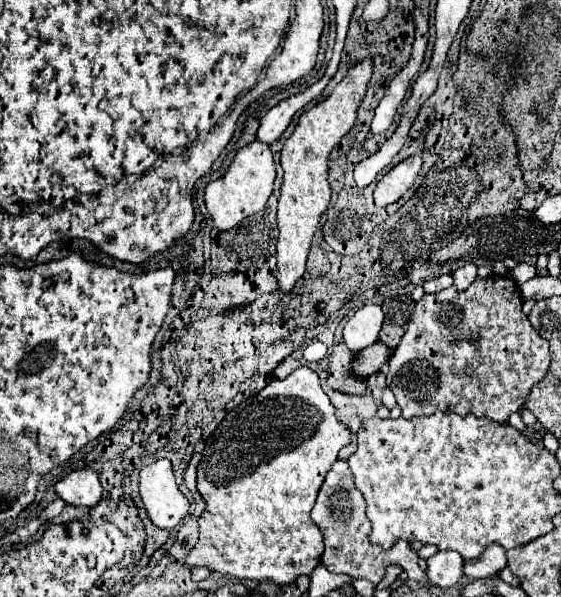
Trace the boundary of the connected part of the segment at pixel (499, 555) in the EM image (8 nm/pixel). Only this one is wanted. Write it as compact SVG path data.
M489 545L479 557L465 561L465 575L471 579L483 579L503 571L505 567L507 567L505 549L501 545Z

